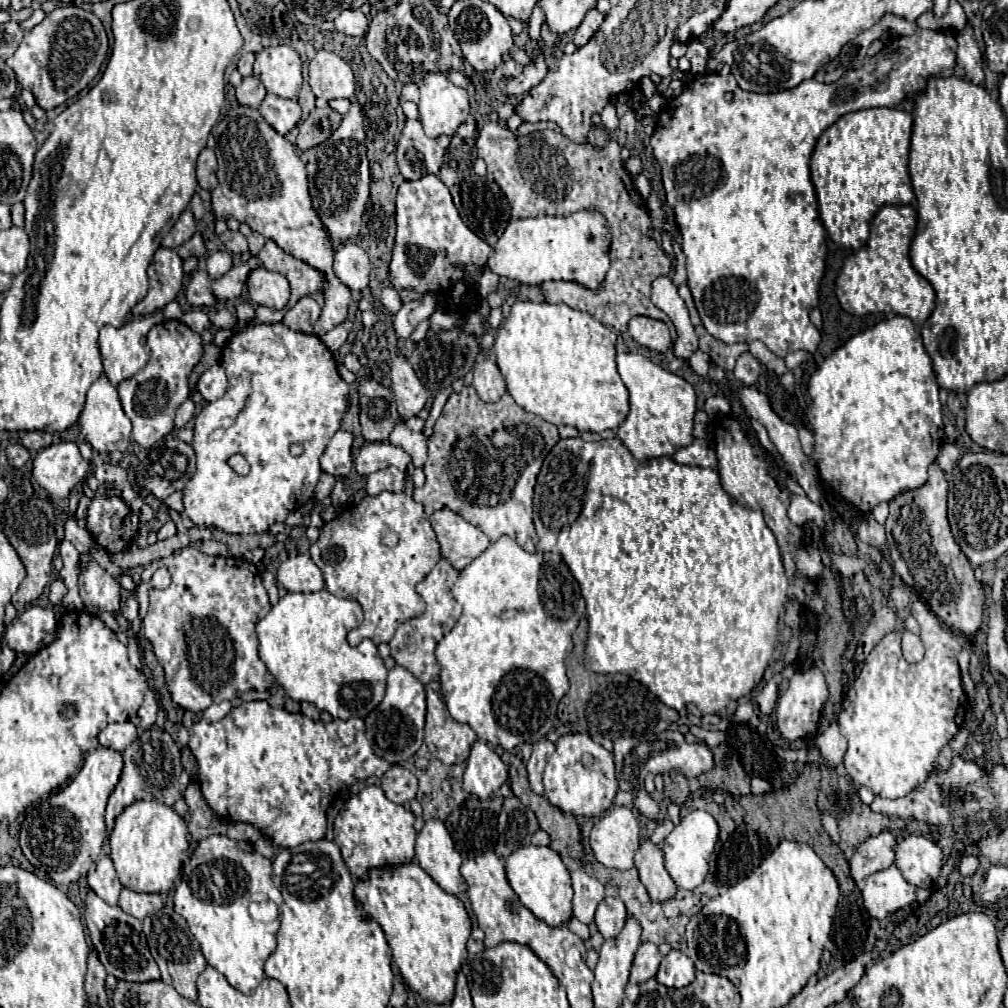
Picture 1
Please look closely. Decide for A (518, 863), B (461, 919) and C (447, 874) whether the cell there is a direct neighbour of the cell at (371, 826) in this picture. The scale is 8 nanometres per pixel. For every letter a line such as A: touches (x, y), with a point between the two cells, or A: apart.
A: apart
B: touches (381, 866)
C: touches (414, 846)

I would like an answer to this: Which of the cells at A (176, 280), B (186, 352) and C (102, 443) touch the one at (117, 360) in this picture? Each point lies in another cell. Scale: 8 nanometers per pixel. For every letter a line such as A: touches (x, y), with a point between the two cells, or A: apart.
A: touches (142, 316)
B: touches (147, 353)
C: touches (109, 380)

